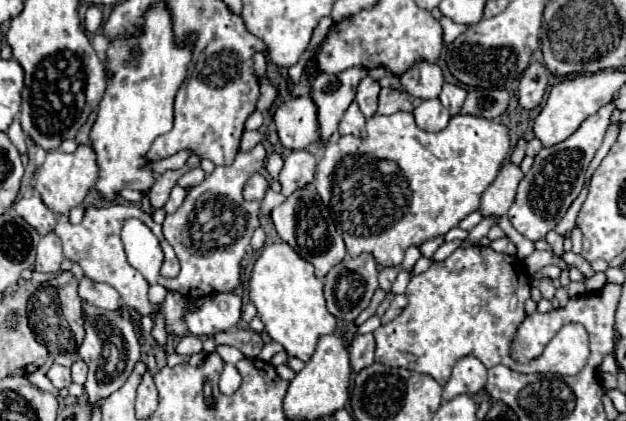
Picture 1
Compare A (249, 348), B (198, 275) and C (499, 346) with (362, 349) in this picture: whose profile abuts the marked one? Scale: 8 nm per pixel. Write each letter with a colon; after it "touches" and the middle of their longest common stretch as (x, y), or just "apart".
A: apart
B: apart
C: touches (374, 346)

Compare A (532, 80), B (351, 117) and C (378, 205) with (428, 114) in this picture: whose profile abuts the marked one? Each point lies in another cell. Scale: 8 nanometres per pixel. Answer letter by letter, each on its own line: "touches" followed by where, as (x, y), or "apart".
A: apart
B: apart
C: touches (428, 130)

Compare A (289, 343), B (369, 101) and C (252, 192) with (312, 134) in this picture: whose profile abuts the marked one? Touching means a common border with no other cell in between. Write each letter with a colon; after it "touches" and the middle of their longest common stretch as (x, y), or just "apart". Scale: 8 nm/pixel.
A: apart
B: apart
C: apart

